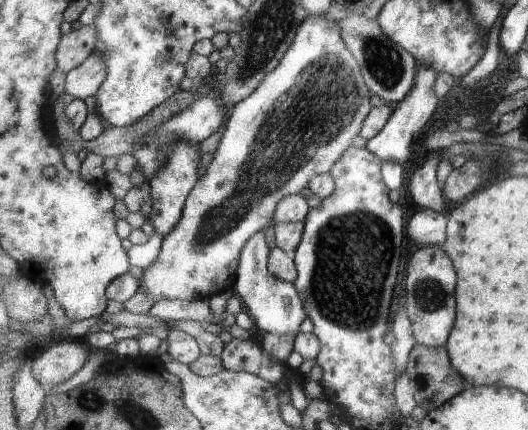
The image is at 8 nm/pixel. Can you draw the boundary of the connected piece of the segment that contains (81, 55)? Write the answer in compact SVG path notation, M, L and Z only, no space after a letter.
M95 23L71 30L64 35L57 50L57 69L68 74L88 60L98 42L98 28Z

